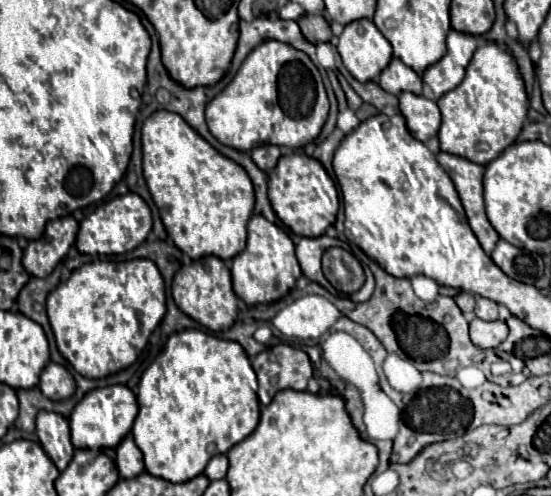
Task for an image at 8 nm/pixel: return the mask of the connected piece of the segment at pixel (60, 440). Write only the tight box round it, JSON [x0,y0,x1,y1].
[36,411,74,471]

